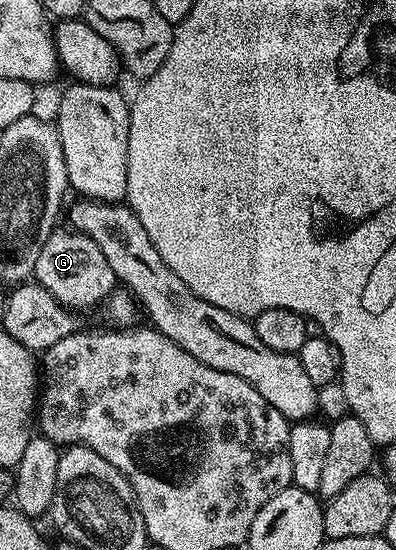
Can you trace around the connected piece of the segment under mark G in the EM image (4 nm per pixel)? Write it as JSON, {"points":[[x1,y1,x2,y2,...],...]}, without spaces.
{"points":[[56,230,51,233,45,246,41,246,41,254,37,258,33,276,42,288,49,290,58,304,68,310,75,308,95,308,106,301,116,291,117,281,109,262,105,262,105,254,97,247,93,238,74,230]]}

